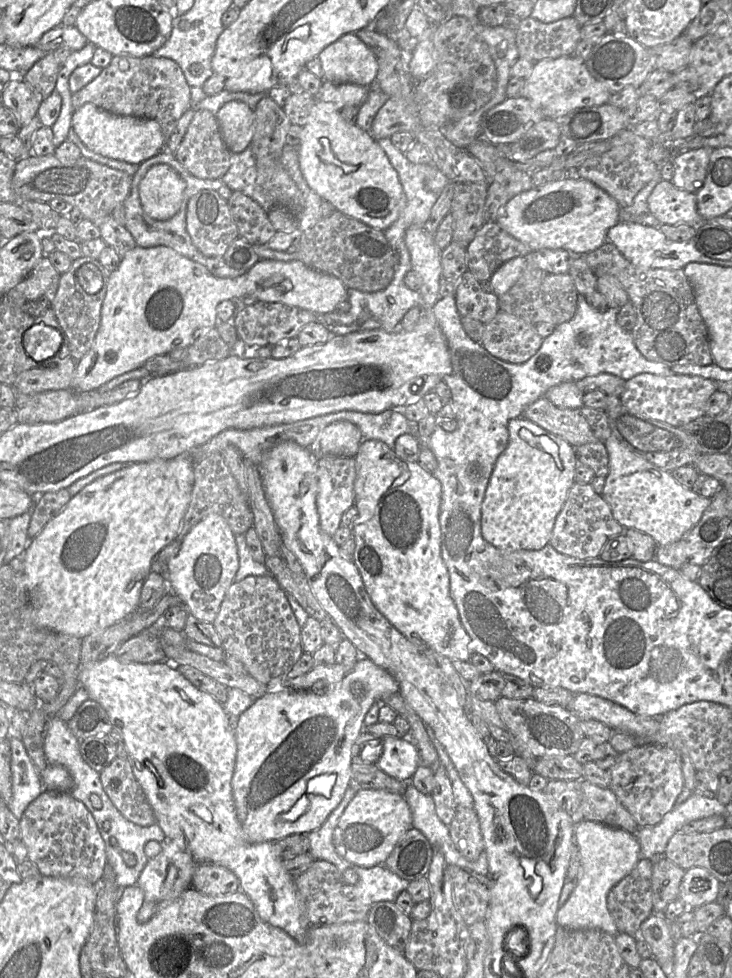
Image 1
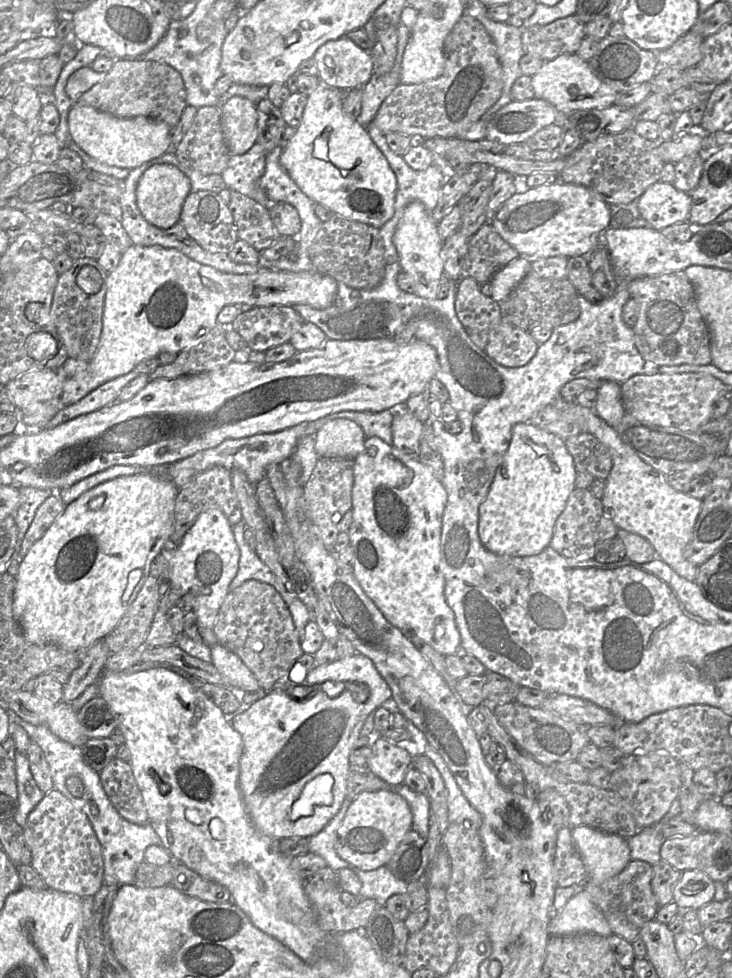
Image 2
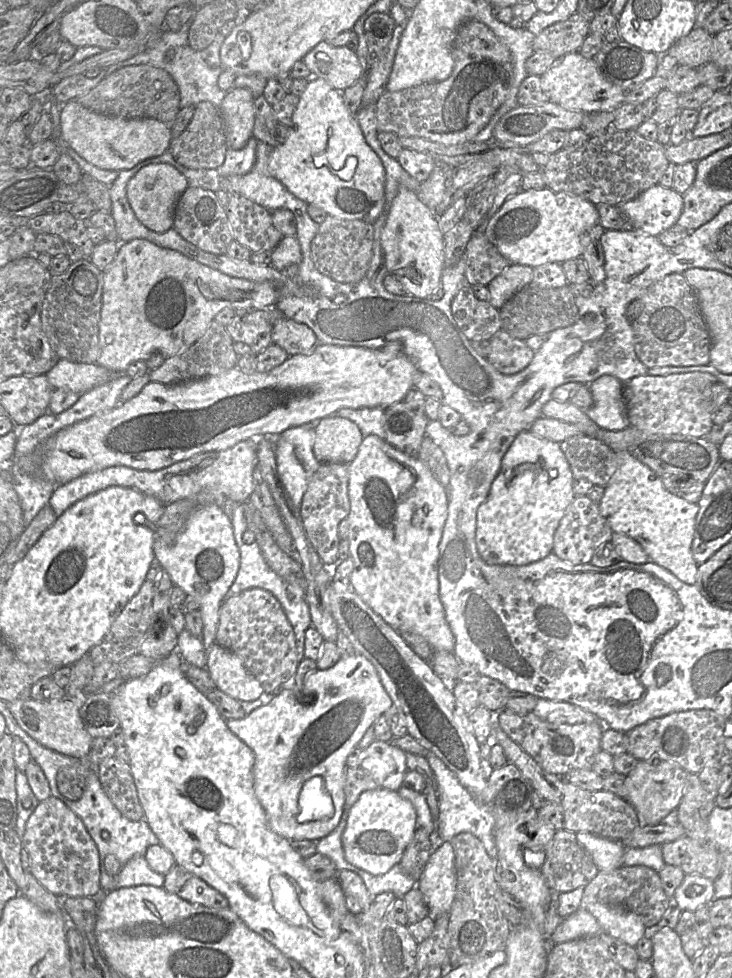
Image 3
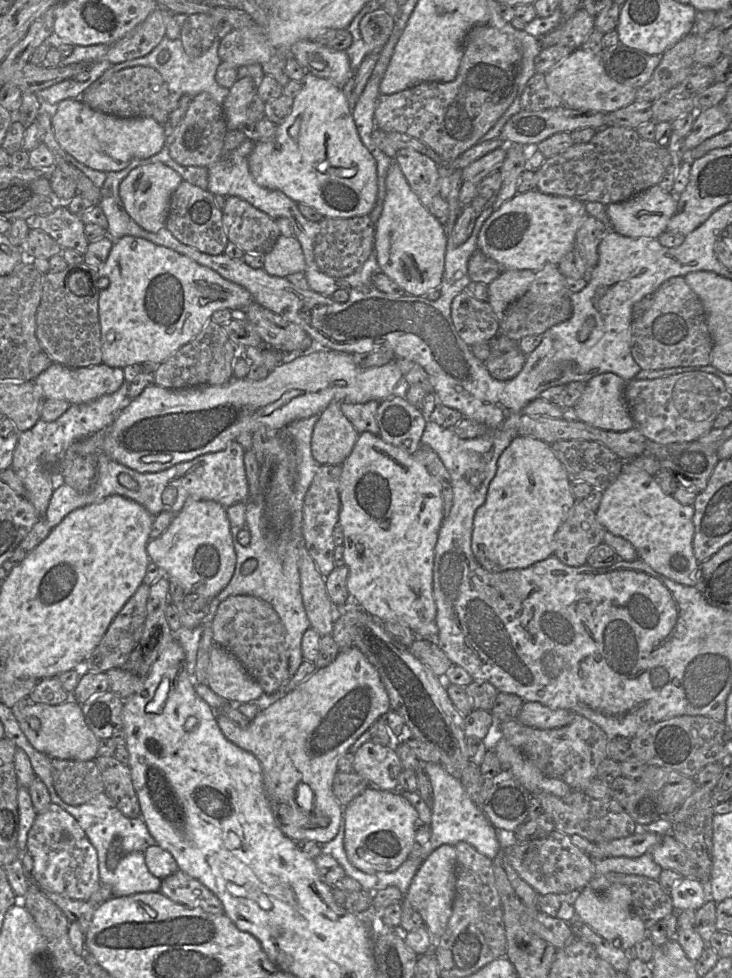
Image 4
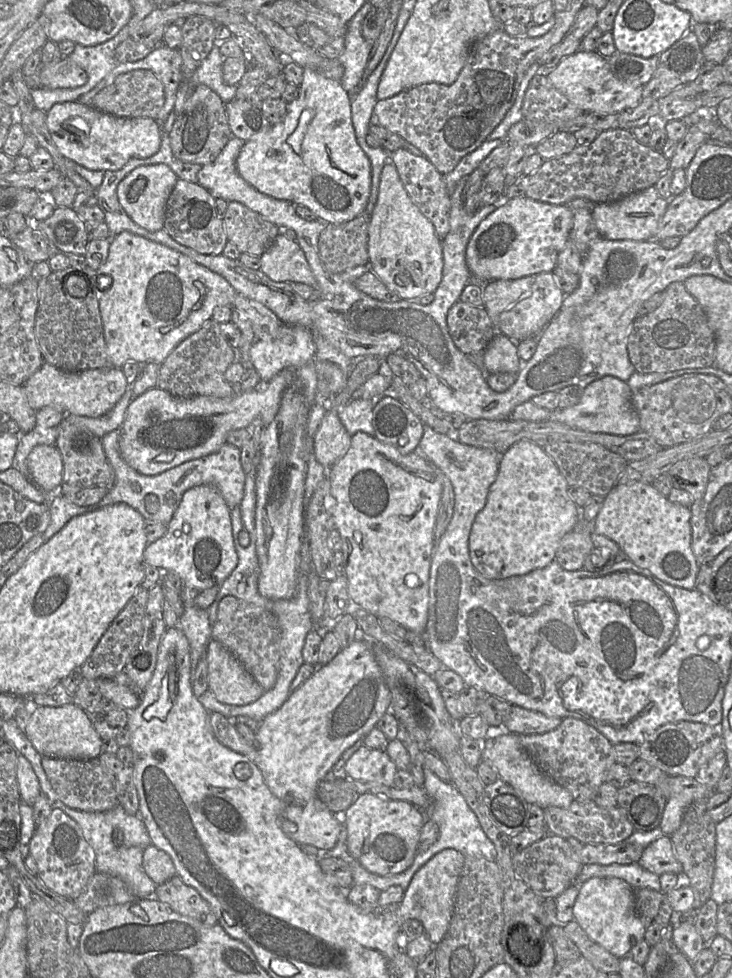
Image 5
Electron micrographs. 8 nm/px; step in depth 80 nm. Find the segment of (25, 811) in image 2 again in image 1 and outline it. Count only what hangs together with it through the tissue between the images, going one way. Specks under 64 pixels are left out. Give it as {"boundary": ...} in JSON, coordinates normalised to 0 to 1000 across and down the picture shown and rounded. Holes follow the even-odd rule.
{"boundary":[[[14,753],[10,755],[15,766],[16,815],[12,828],[27,838],[34,827],[60,808],[60,804],[40,775],[30,756]]]}

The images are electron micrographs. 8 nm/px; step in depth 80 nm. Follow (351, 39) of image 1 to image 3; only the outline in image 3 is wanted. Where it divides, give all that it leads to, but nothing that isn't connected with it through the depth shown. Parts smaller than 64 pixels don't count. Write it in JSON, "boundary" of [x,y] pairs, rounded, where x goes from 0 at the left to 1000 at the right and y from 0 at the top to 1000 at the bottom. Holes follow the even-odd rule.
{"boundary":[[[439,42],[419,53],[413,62],[428,79],[444,82],[455,90],[470,93],[503,73],[490,62],[486,53],[470,47],[454,47]]]}

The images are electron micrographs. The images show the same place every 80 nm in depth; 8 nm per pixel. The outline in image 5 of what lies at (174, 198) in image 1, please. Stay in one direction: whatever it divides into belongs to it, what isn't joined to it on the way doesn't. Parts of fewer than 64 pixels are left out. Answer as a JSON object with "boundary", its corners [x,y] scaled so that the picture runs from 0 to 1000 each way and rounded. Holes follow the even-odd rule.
{"boundary":[[[227,168],[190,170],[163,187],[163,208],[187,230],[205,237],[217,236],[224,233],[228,206],[242,184],[242,179]]]}

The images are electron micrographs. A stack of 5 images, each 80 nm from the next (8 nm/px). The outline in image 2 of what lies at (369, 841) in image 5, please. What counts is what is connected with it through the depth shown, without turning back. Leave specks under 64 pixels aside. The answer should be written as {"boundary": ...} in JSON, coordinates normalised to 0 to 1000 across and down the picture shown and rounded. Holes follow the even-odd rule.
{"boundary":[[[540,807],[496,809],[478,821],[460,848],[459,872],[496,891],[527,885],[553,853],[563,848],[563,838],[559,822]]]}

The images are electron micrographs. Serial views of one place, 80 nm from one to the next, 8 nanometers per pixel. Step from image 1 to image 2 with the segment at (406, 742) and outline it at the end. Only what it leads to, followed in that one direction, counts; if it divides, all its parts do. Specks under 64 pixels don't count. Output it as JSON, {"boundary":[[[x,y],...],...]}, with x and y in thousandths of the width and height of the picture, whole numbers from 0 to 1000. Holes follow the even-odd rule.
{"boundary":[[[514,751],[508,771],[500,779],[500,784],[526,799],[533,806],[540,807],[552,802],[553,792],[563,784],[564,775],[557,767]]]}

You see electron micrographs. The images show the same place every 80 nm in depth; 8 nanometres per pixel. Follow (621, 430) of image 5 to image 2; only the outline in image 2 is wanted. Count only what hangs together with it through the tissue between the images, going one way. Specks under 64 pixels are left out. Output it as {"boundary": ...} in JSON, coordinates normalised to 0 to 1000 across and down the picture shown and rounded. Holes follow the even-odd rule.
{"boundary":[[[824,390],[816,397],[816,411],[810,419],[829,434],[843,437],[855,422],[850,412],[848,393]]]}

